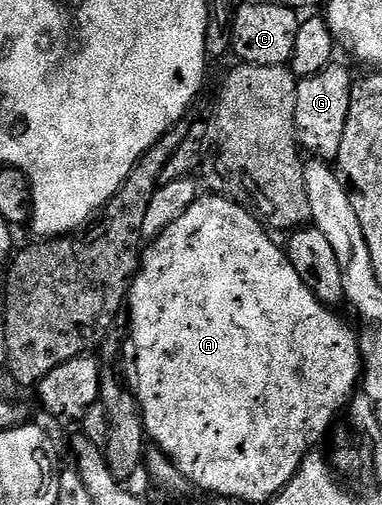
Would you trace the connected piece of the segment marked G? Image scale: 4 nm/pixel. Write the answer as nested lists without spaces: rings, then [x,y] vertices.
[[[332,66],[299,80],[297,90],[297,130],[304,153],[324,162],[334,161],[341,150],[341,134],[345,134],[345,118],[349,118],[349,98],[353,76],[343,68]]]

